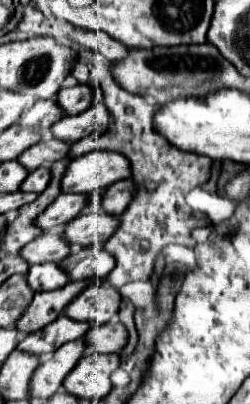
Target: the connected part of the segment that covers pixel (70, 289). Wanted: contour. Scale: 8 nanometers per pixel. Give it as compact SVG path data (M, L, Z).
M90 280L80 282L68 282L64 288L50 290L50 292L36 292L32 304L24 312L24 316L18 320L18 330L24 330L26 334L32 334L50 322L54 322L66 306L86 288L90 286Z

